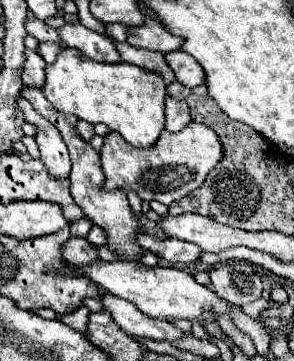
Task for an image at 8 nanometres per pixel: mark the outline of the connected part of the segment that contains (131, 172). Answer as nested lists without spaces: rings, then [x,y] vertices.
[[[189,123],[183,131],[179,133],[169,133],[163,131],[159,141],[149,147],[149,149],[135,149],[129,143],[123,141],[123,137],[119,133],[109,133],[105,137],[105,145],[101,149],[101,169],[105,173],[105,183],[103,187],[107,187],[107,191],[115,191],[115,187],[119,189],[133,189],[143,201],[159,201],[163,205],[171,205],[175,201],[179,201],[181,197],[189,195],[191,191],[195,191],[197,187],[203,185],[205,177],[209,175],[209,171],[223,159],[223,145],[219,141],[219,137],[215,135],[215,131],[211,127],[205,127],[201,123]]]

